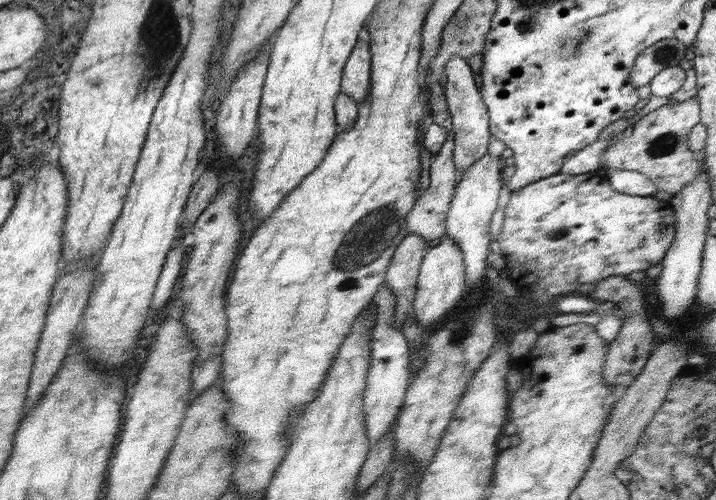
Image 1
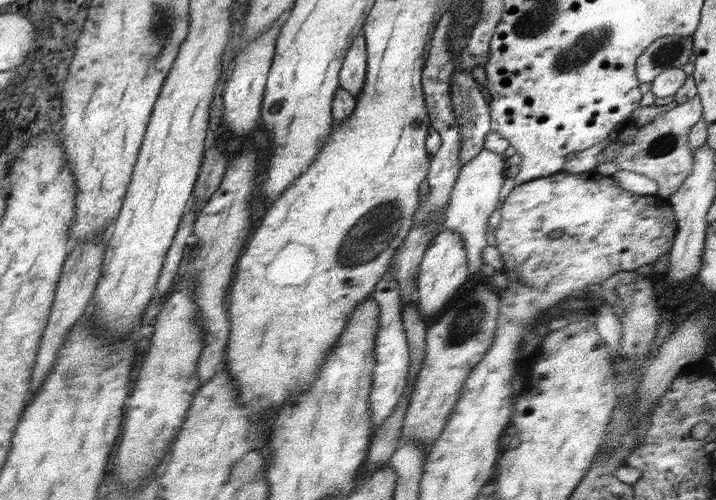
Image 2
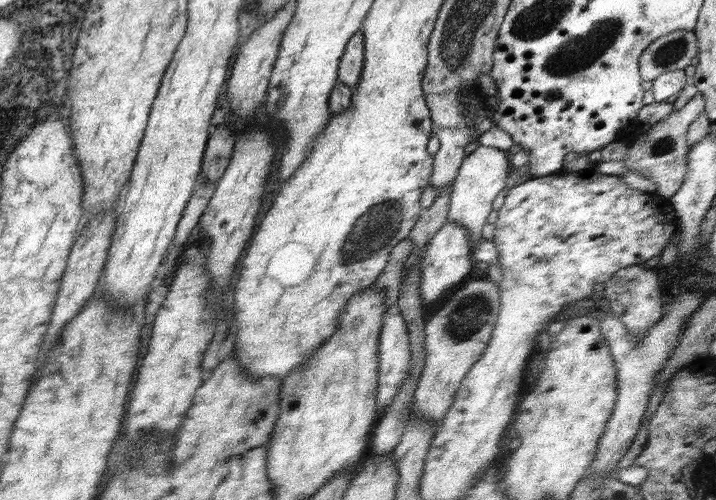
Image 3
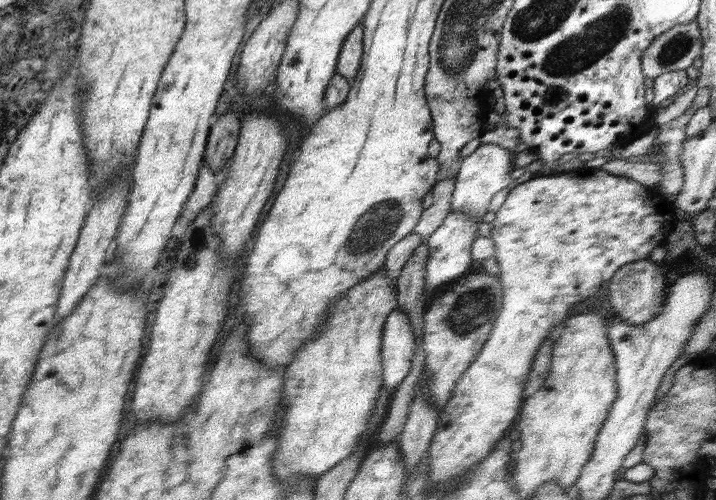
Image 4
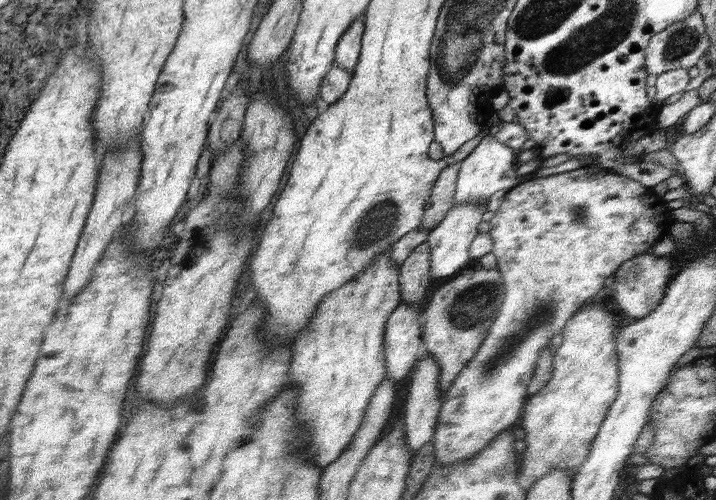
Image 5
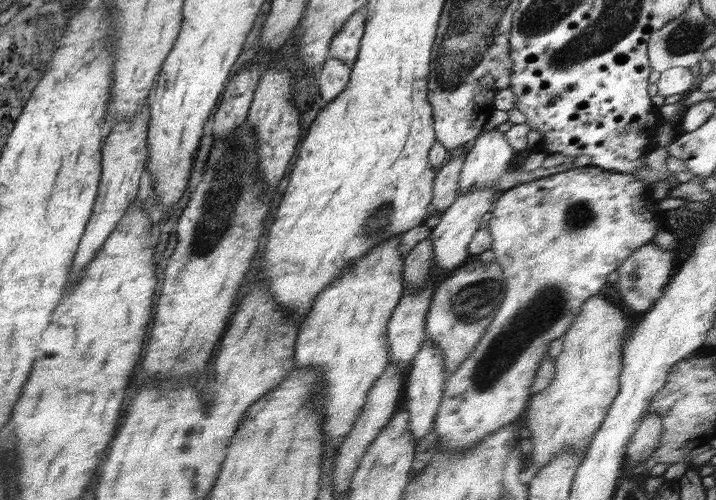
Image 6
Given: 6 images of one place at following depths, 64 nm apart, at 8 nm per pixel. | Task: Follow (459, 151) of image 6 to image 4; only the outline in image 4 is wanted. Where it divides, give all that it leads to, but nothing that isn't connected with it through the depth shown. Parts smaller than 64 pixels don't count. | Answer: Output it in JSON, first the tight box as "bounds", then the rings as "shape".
{"bounds":[414,174,456,242],"shape":[[[456,174],[448,175],[434,186],[432,205],[426,208],[425,214],[414,229],[416,234],[422,236],[421,242],[426,242],[427,238],[440,228],[445,218],[453,211],[453,191],[456,182]]]}

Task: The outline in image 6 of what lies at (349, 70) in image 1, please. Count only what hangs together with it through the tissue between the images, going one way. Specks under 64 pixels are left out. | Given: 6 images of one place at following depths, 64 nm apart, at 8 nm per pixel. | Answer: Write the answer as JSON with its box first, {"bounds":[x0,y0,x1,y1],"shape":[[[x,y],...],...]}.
{"bounds":[330,10,367,66],"shape":[[[357,10],[349,16],[349,20],[341,26],[330,43],[330,57],[342,60],[344,64],[354,66],[357,55],[360,53],[361,38],[365,34],[365,21],[367,20],[364,10]]]}

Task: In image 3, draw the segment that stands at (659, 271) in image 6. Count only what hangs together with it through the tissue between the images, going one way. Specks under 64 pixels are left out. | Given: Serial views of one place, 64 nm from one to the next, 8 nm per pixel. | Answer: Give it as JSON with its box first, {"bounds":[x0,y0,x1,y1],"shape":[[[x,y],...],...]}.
{"bounds":[604,265,664,343],"shape":[[[634,265],[620,269],[604,283],[604,296],[609,300],[610,310],[626,325],[626,330],[633,336],[635,343],[652,330],[654,325],[664,317],[662,314],[662,294],[660,294],[660,278],[656,268],[649,269],[644,265]]]}

